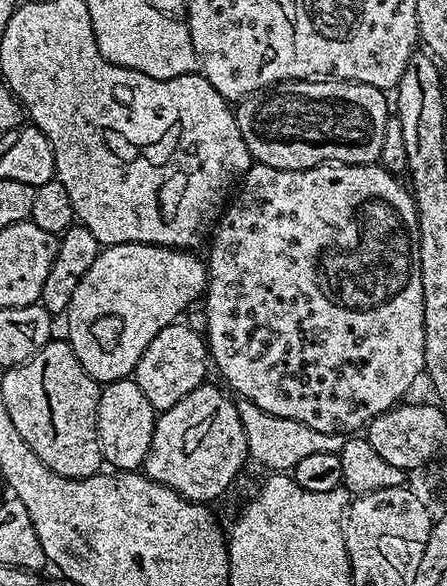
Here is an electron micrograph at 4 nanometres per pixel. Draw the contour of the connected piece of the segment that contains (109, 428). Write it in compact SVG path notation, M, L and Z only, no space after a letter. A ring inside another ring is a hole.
M133 378L109 381L98 393L98 441L103 461L111 464L114 470L133 472L141 469L152 442L155 419L154 408Z

